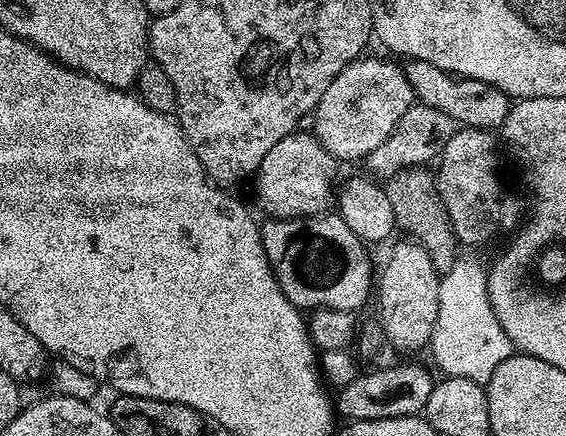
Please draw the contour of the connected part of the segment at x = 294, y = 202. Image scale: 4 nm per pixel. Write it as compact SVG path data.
M314 132L287 133L263 157L253 174L255 197L271 219L302 219L326 214L333 205L337 162Z

